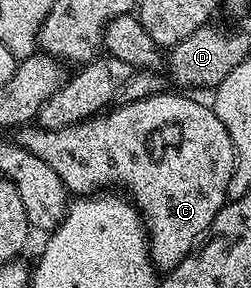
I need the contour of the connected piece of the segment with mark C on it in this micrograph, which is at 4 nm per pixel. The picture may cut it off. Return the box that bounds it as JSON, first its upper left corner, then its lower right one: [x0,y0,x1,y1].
[16,92,234,272]

